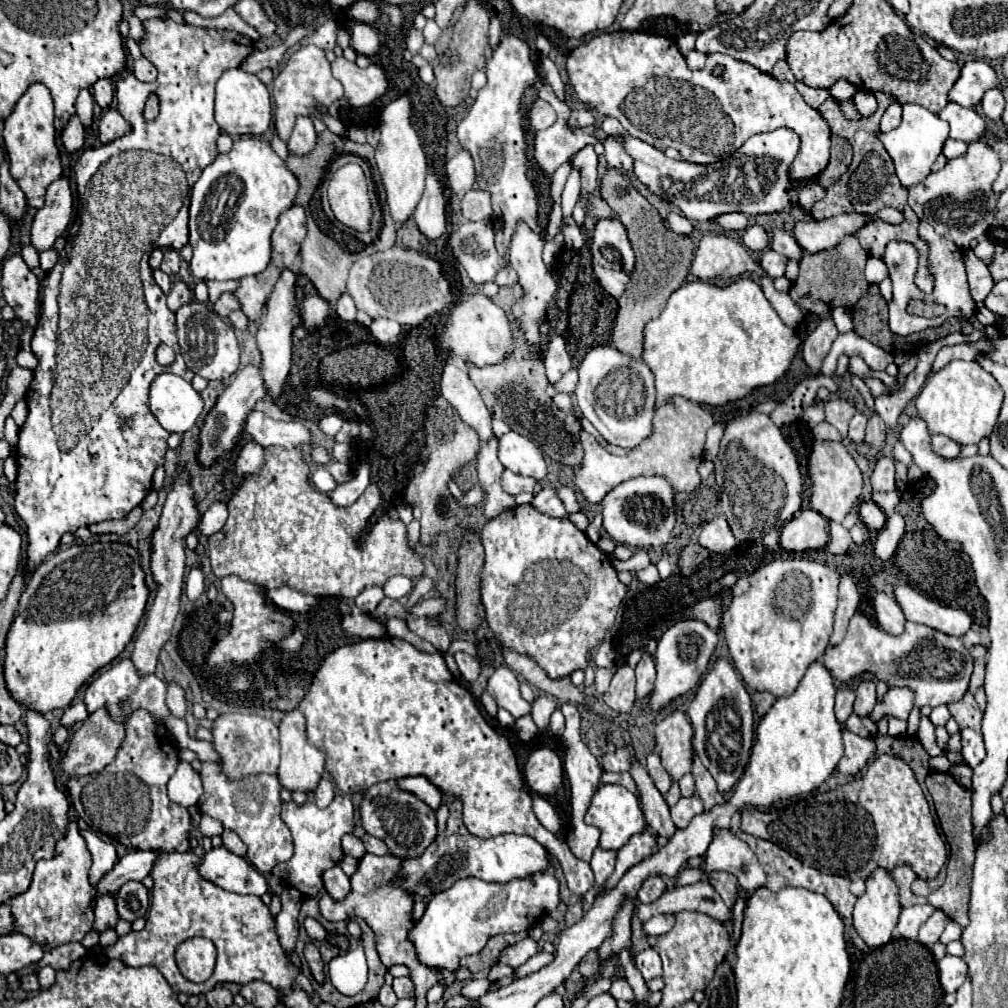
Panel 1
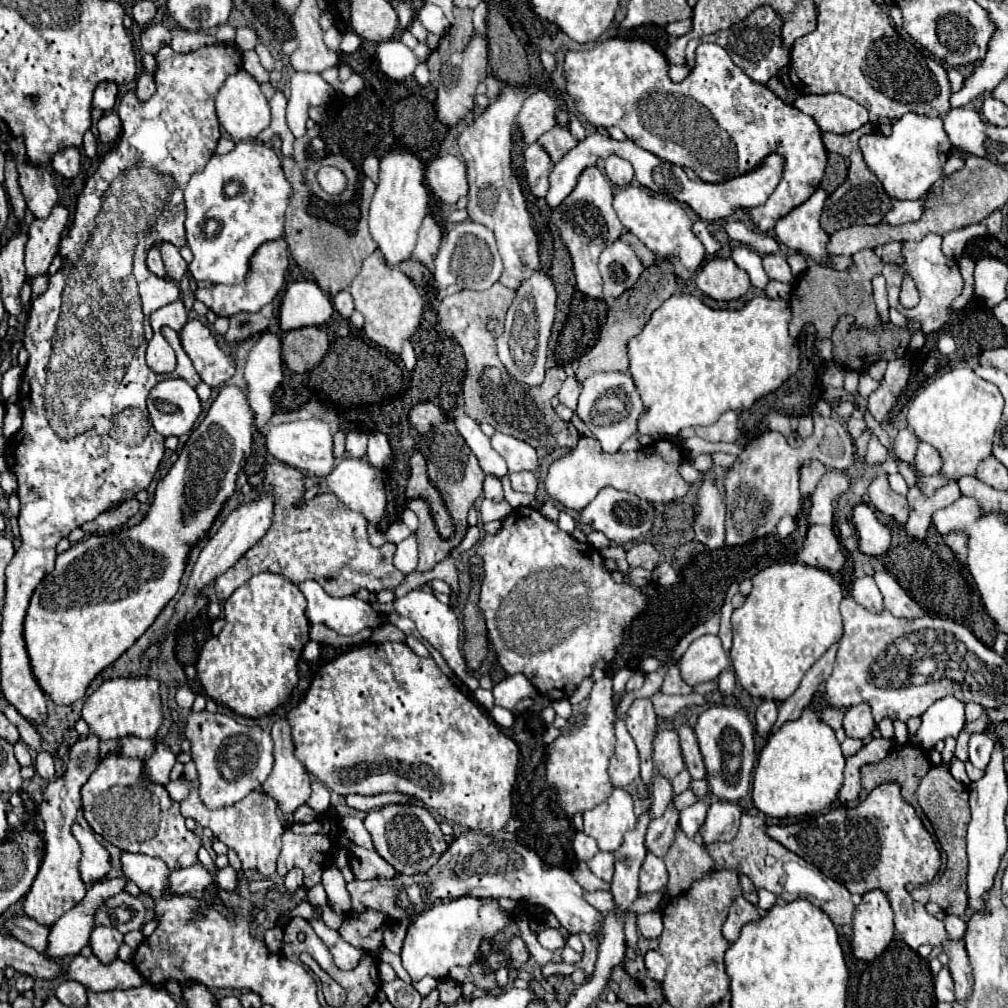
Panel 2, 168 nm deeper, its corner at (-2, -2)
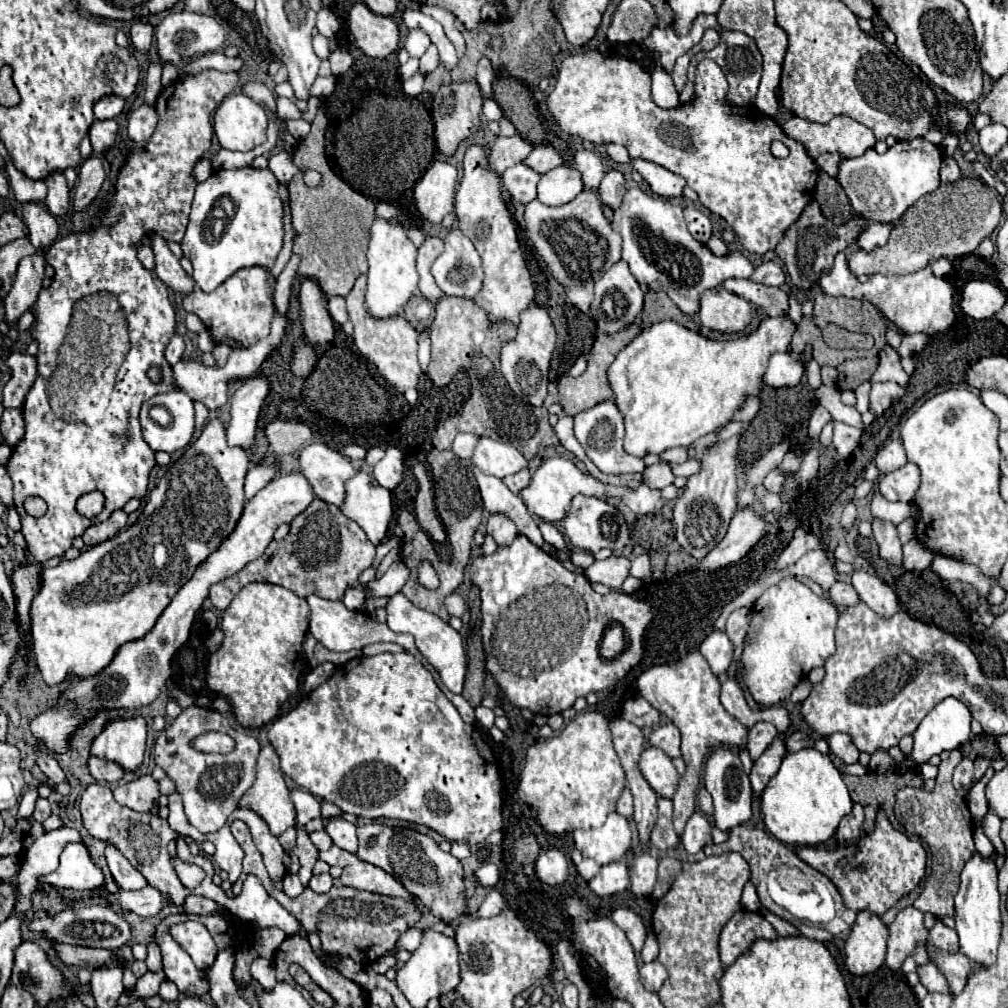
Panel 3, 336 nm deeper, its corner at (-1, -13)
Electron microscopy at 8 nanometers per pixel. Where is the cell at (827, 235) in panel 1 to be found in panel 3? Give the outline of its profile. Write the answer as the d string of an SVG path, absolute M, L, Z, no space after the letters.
M961 178L953 184L941 184L933 194L921 198L905 210L899 222L893 224L891 236L883 248L865 252L849 252L849 270L855 276L907 276L937 258L957 258L973 254L979 242L993 234L1003 214L1001 196L985 186L979 178Z

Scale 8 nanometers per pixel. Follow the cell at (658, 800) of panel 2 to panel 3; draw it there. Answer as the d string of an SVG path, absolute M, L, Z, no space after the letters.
M659 798L659 820L651 832L651 846L661 850L661 852L669 852L675 850L681 842L679 834L673 828L673 804L667 798Z

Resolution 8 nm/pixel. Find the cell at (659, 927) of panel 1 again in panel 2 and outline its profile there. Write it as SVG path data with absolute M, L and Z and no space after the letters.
M658 911L654 913L644 913L644 915L638 915L636 917L636 923L638 923L638 929L644 937L648 939L656 939L662 931L664 931L664 923L662 923L662 915Z

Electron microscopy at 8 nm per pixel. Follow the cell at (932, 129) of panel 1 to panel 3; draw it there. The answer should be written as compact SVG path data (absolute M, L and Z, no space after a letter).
M923 138L901 140L885 154L879 154L871 148L861 158L841 160L837 182L851 200L851 206L857 216L863 216L871 222L893 224L913 202L937 190L941 160L943 158L937 146L925 142Z

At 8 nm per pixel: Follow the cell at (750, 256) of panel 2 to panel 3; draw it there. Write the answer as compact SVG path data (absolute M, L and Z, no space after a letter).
M629 188L623 204L613 214L611 226L623 240L621 260L627 262L635 280L655 292L663 290L683 314L699 312L699 300L705 290L719 288L729 278L749 278L753 274L751 262L741 252L715 256L705 244L697 242L685 226L683 208L653 192Z

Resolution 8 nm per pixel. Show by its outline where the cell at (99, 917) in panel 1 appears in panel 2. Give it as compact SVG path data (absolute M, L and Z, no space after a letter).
M100 925L90 935L92 953L98 955L102 963L110 963L110 959L116 959L120 945L122 945L122 933L118 933L114 927Z

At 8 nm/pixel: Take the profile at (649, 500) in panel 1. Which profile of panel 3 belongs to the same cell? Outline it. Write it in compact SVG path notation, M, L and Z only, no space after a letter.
M583 494L573 496L569 514L563 518L563 528L565 528L565 536L569 538L571 546L587 550L591 554L601 548L623 550L629 542L629 528L621 516L621 512L615 506L611 506L605 500L595 498L595 496L583 496Z

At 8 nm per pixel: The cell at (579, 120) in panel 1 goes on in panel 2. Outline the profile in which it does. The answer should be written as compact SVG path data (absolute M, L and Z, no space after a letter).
M554 125L546 135L542 135L542 139L538 139L538 143L542 143L542 147L546 147L552 161L558 163L570 149L578 145L578 139L570 133L570 129Z

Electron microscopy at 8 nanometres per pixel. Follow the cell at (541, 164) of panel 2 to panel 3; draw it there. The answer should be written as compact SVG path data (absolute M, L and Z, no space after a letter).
M525 164L511 166L501 174L501 188L515 204L529 204L531 200L535 200L537 182L539 182L539 174L529 170L529 166Z

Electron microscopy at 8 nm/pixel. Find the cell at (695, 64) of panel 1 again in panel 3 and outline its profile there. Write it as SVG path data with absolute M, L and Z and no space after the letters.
M657 70L651 74L653 84L651 84L651 92L653 92L653 102L659 108L677 108L679 106L679 94L673 86L673 80L669 74L665 74L663 70Z

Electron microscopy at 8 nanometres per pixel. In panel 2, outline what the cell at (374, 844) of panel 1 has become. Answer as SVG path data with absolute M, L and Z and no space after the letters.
M344 817L342 819L342 831L352 843L356 843L356 845L360 845L364 849L374 849L372 837L370 837L370 833L366 831L366 827L364 827L364 823L360 819Z

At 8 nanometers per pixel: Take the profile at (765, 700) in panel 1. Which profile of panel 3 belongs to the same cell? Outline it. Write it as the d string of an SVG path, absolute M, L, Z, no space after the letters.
M757 722L751 728L747 750L749 750L749 756L753 762L769 748L769 744L775 740L775 736L777 736L777 728L769 722Z

